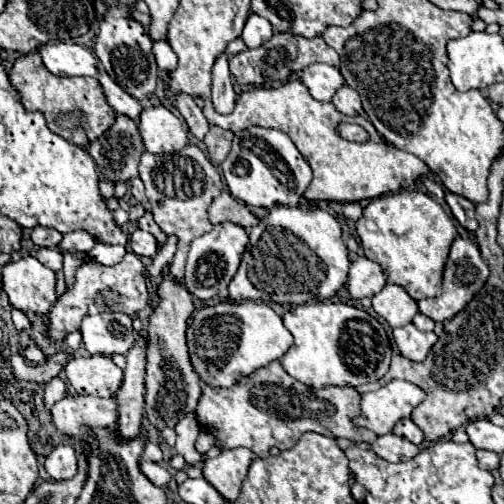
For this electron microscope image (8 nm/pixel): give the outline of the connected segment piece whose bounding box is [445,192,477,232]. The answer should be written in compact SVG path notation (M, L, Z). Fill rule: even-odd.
M447 192L447 194L445 194L445 200L447 200L453 216L459 220L459 224L461 224L463 228L467 228L469 232L475 232L475 230L477 230L475 204L469 202L467 198L459 196L459 194L453 194L453 192Z

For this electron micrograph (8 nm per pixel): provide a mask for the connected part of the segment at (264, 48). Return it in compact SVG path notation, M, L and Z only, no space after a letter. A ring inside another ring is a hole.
M275 32L259 48L247 48L247 50L231 56L229 68L231 68L231 74L237 78L237 82L271 84L271 80L273 82L287 80L293 72L301 72L301 68L305 68L309 64L315 64L315 62L325 62L325 64L337 66L339 64L339 56L319 36L317 38L303 38L303 36L295 36L291 32Z

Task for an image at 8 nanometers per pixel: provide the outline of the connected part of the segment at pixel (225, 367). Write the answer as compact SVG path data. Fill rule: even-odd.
M245 300L239 304L217 302L213 306L203 306L191 316L187 326L187 348L193 370L197 372L199 380L209 384L211 388L231 388L241 376L245 378L251 372L271 364L273 360L281 360L283 354L291 348L291 344L293 344L291 332L283 326L283 320L271 310L271 306L253 300Z

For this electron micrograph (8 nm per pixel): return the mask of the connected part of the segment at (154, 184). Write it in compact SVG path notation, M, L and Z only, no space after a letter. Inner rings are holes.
M187 144L183 150L171 152L171 154L145 152L141 156L139 174L145 184L147 198L153 206L151 212L155 216L155 222L167 236L171 236L171 234L179 236L179 248L171 262L171 272L175 278L181 278L183 270L185 270L191 240L195 240L197 236L201 236L213 228L213 224L207 218L207 208L209 208L213 196L217 196L217 192L223 190L221 176L217 172L217 168L211 164L211 160L195 144Z

